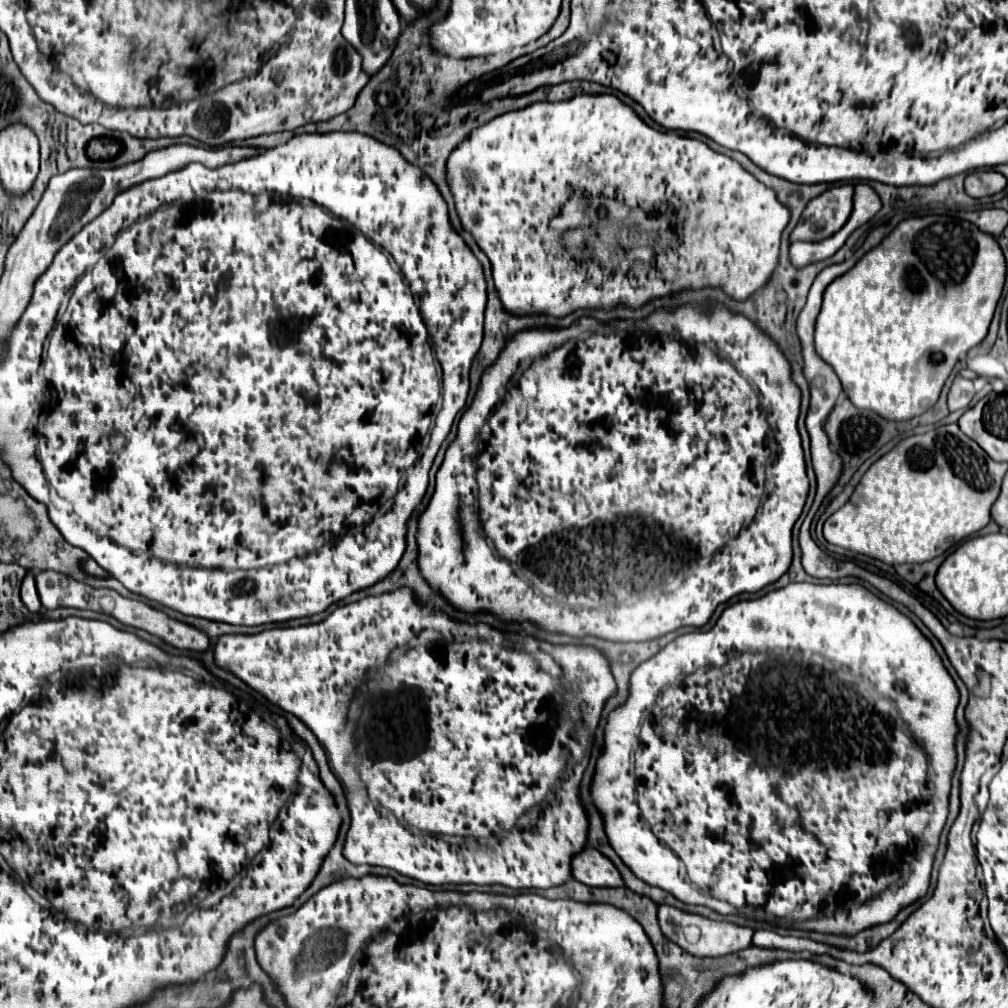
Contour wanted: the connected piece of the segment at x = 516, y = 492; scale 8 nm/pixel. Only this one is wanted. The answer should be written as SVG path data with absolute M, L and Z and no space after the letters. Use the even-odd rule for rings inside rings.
M683 306L673 312L671 310L655 312L653 324L661 326L661 330L667 332L659 332L659 328L655 328L649 322L649 318L645 322L615 322L611 326L599 326L596 319L589 317L583 316L575 326L559 332L525 330L515 334L507 342L507 348L501 352L499 360L483 372L481 376L483 384L479 384L479 392L471 408L465 410L461 416L455 442L446 450L444 460L436 474L435 492L427 510L419 518L419 566L423 568L423 576L427 576L431 584L435 584L435 588L439 588L443 596L459 610L465 612L487 610L503 616L505 620L533 620L549 632L565 632L575 638L593 634L605 640L639 642L639 640L665 636L681 626L703 626L707 624L707 620L711 618L711 614L719 604L743 592L757 592L767 584L777 582L789 570L793 558L791 530L801 516L809 490L801 436L797 430L801 392L791 382L789 364L787 360L783 360L783 352L779 352L775 344L763 342L767 340L767 336L763 336L763 332L759 332L759 328L755 328L751 320L727 312L727 308L723 306L713 306L711 316L691 306ZM607 328L611 328L609 334L584 336L594 332L607 332ZM563 336L575 336L575 338L563 344ZM667 336L677 336L677 338L681 336L683 338L681 348L671 348L669 342L665 342ZM521 364L531 364L531 366L521 374L519 380L515 380L513 374L519 370ZM475 456L479 456L477 458L479 470L475 464ZM477 484L479 484L479 508L475 506ZM487 538L493 540L499 554L489 546Z

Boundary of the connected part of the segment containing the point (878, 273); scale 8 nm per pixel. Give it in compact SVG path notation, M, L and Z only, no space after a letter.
M935 214L903 220L879 246L827 286L819 324L815 322L815 352L835 370L855 408L871 410L885 420L911 420L935 406L959 356L987 336L1003 284L1001 248L971 222Z

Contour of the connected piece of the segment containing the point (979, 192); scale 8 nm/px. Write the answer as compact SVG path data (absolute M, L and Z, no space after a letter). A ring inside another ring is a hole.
M979 170L971 172L965 178L965 192L973 198L983 198L983 196L993 196L1005 188L1007 180L1003 174L995 170Z

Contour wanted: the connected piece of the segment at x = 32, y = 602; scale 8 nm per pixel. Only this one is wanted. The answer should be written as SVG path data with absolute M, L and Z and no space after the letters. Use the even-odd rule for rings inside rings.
M31 572L23 580L21 600L23 600L23 604L27 606L29 612L39 612L41 610L41 600L39 600L39 594L37 594L37 588L35 588L35 578L33 578Z

